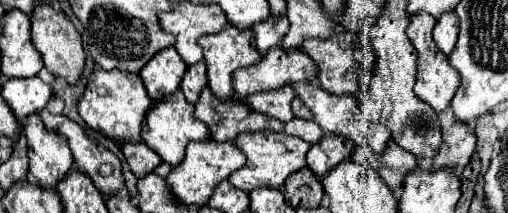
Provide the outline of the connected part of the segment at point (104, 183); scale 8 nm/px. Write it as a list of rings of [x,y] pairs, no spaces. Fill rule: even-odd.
[[[41,111],[41,117],[43,117],[43,123],[47,123],[49,129],[55,129],[69,139],[69,149],[73,153],[75,165],[79,165],[79,169],[83,173],[93,177],[95,187],[105,197],[115,195],[125,187],[125,179],[123,179],[123,173],[121,173],[121,161],[119,161],[117,155],[113,155],[103,145],[99,147],[97,143],[93,143],[85,135],[81,125],[77,125],[69,117],[53,115],[49,111]]]

